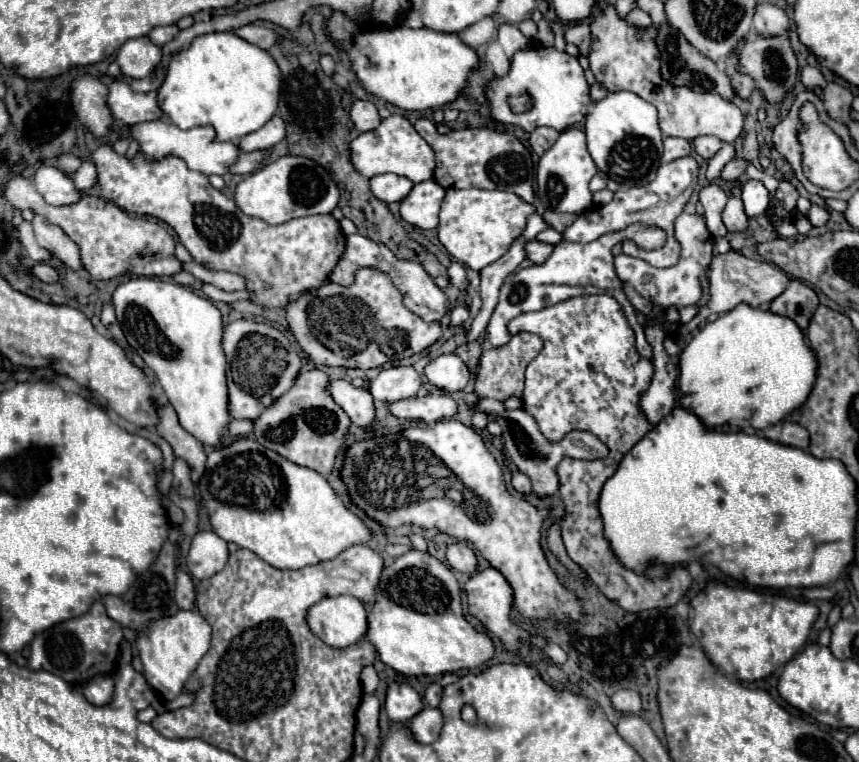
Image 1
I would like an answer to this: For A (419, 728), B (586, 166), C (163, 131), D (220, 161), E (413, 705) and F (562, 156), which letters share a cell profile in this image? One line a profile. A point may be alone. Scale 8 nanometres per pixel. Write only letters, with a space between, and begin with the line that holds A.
A
B F
C D
E

